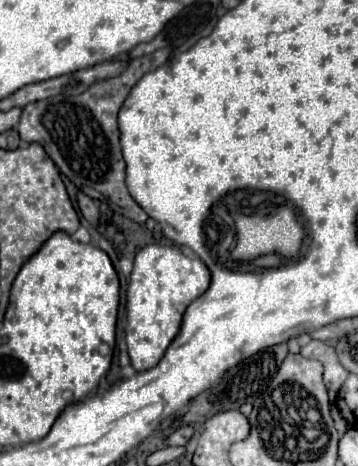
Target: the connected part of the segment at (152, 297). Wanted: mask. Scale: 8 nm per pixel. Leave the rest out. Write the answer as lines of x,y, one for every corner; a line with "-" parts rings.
150,244
136,258
126,292
126,346
134,370
148,370
160,362
168,344
176,338
184,310
210,286
210,272
200,258
184,256
176,245

